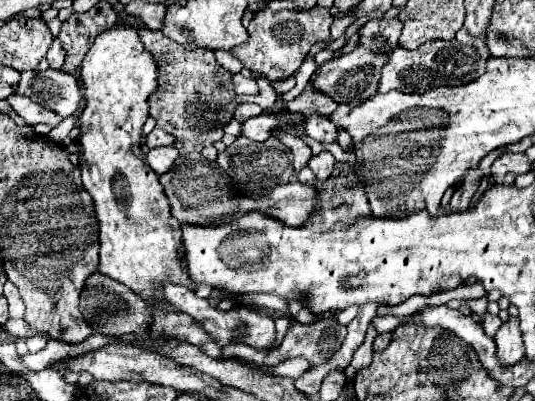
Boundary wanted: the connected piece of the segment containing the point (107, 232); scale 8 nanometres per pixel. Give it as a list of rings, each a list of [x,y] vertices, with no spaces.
[[[141,22],[133,24],[119,24],[113,26],[105,32],[101,32],[91,50],[85,54],[83,64],[81,64],[81,80],[85,86],[85,98],[87,106],[79,118],[81,124],[81,138],[79,138],[79,148],[81,148],[81,174],[83,174],[83,186],[87,192],[93,196],[95,202],[95,212],[99,220],[99,242],[101,242],[101,262],[99,262],[99,272],[107,274],[109,278],[115,278],[123,282],[131,292],[139,294],[143,300],[157,300],[159,294],[157,290],[163,288],[165,282],[171,284],[181,284],[197,290],[195,282],[191,276],[187,276],[187,264],[183,256],[183,234],[179,222],[173,218],[169,210],[169,200],[163,192],[163,186],[159,184],[159,176],[165,174],[173,162],[179,156],[179,150],[175,146],[161,146],[161,148],[151,148],[147,154],[141,150],[141,136],[143,136],[143,124],[149,116],[149,96],[157,88],[157,64],[153,56],[145,50],[137,28],[143,26]]]

